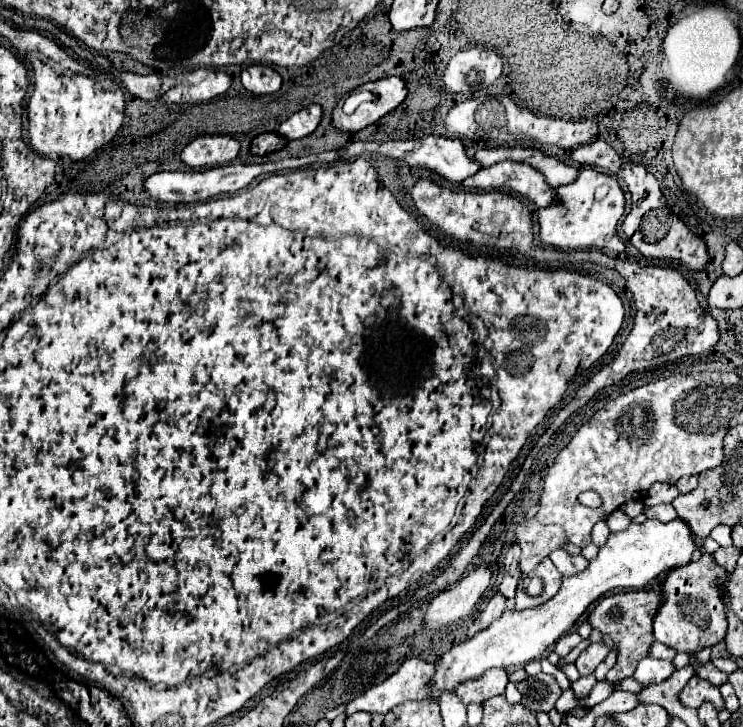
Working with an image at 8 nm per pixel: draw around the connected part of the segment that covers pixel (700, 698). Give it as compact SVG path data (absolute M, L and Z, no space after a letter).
M693 676L687 686L683 688L681 692L681 702L685 706L691 706L691 708L699 708L705 700L713 702L717 706L717 710L723 710L723 698L721 698L721 692L717 686L709 684L707 680L699 678L699 676Z

